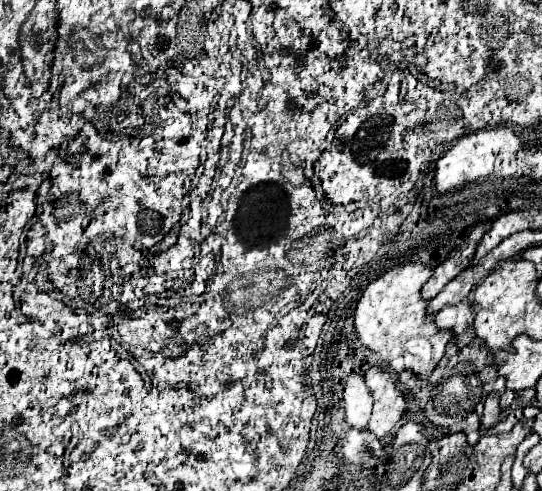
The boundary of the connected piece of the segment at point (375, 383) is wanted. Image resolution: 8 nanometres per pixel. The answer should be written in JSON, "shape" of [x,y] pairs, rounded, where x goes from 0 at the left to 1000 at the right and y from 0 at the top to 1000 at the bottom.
{"shape":[[[685,745],[673,758],[673,782],[688,807],[688,839],[677,876],[696,884],[703,900],[718,900],[721,892],[714,888],[725,888],[725,876],[751,831],[747,798],[732,786],[732,774],[699,745]]]}

